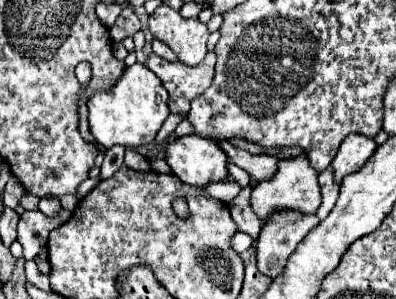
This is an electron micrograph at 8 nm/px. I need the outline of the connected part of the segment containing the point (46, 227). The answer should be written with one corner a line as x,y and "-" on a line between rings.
61,209
55,217
47,217
41,211
25,211
19,219
17,231
19,231
19,243
23,245
23,257
33,259
41,253
41,247
47,243
47,237
53,229
63,225
71,213
67,209

